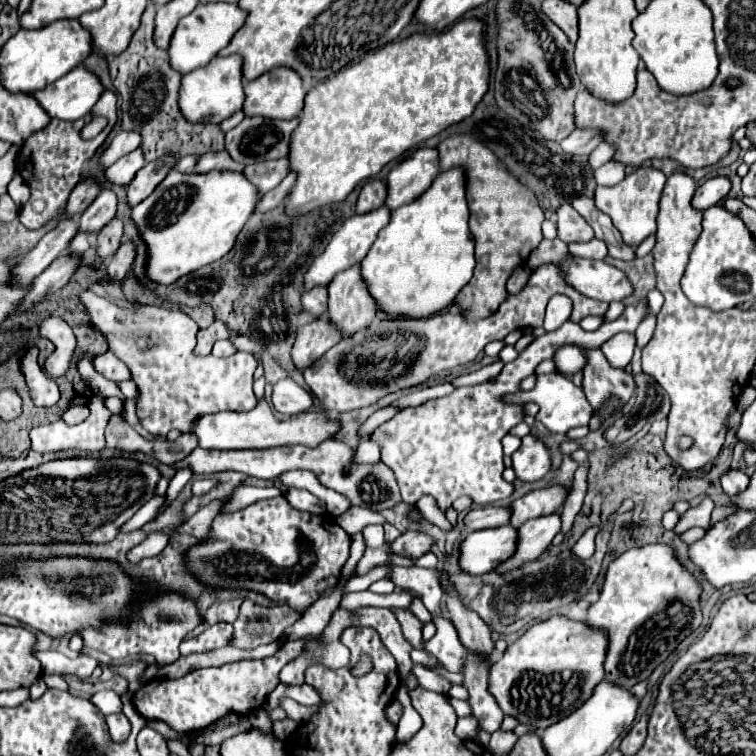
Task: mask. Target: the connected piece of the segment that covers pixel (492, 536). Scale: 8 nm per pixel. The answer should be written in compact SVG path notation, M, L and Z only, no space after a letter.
M511 525L505 527L493 527L493 529L481 529L471 533L461 543L461 567L471 575L483 575L517 551L517 529Z

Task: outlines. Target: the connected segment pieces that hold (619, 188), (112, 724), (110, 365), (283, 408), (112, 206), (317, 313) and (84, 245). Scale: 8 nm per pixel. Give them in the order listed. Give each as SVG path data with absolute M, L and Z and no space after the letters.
M637 167L621 183L611 185L611 187L603 187L603 185L597 187L595 205L611 217L613 225L621 231L623 241L627 245L637 247L645 237L649 237L657 231L655 219L657 219L659 197L665 187L665 181L667 181L667 177L663 175L663 171L653 169L653 167Z
M117 713L117 715L107 715L107 725L109 725L109 735L113 741L121 743L129 737L131 733L131 725L127 721L127 717L123 713Z
M111 351L95 357L93 359L93 367L97 369L97 373L101 373L107 379L129 381L129 369L127 369L127 365L117 355L113 355Z
M291 377L275 383L273 389L273 405L279 413L299 415L313 407L313 397L309 391L299 387Z
M103 189L97 199L79 217L79 231L99 233L117 213L117 195L111 189Z
M313 287L311 291L305 291L301 297L303 311L307 311L311 317L325 317L327 315L327 287Z
M88 232L77 233L70 242L68 252L71 255L82 255L89 248L89 235Z

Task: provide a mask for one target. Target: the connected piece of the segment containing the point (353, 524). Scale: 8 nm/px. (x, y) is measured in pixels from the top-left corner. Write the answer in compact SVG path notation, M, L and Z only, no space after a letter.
M350 507L335 519L335 522L349 533L350 536L362 532L368 524L384 524L386 520L380 512L367 507Z

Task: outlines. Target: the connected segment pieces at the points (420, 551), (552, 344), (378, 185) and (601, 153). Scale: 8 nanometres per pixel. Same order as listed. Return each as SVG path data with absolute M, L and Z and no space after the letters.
M407 531L397 541L391 543L391 549L397 555L405 555L405 557L411 557L411 559L419 559L421 555L425 555L427 551L431 551L433 543L435 543L435 539L431 535L427 535L427 533Z
M637 301L633 305L627 305L623 309L623 313L615 319L615 321L607 321L605 325L601 325L597 331L583 331L577 323L573 321L565 321L557 331L545 333L541 337L537 337L521 355L517 361L507 363L501 371L501 375L497 377L497 381L487 381L487 383L479 383L479 385L471 385L471 387L457 387L451 395L435 399L435 401L427 401L423 405L417 407L407 407L401 413L397 413L391 421L383 423L373 435L371 439L377 441L381 445L381 459L395 471L397 483L401 487L401 497L403 503L407 505L415 505L423 495L431 495L437 501L437 507L441 509L441 513L445 513L455 499L459 499L461 495L469 495L473 505L485 507L491 505L499 499L507 499L515 487L513 483L507 483L501 475L503 475L503 447L501 447L501 439L511 431L511 427L515 427L517 423L521 423L525 419L525 403L505 403L503 397L509 393L519 393L521 391L521 381L529 375L535 373L535 367L545 361L545 359L553 359L555 351L563 345L577 345L577 347L587 347L587 349L597 349L601 347L607 339L611 339L615 333L619 331L629 331L635 333L635 329L639 327L639 323L645 319L647 315L647 301Z
M373 179L363 185L359 199L357 199L357 213L369 213L385 203L387 197L387 185L381 179Z
M601 143L601 145L589 155L589 161L591 161L591 167L593 167L593 169L599 169L603 163L611 161L611 157L613 157L613 145Z

